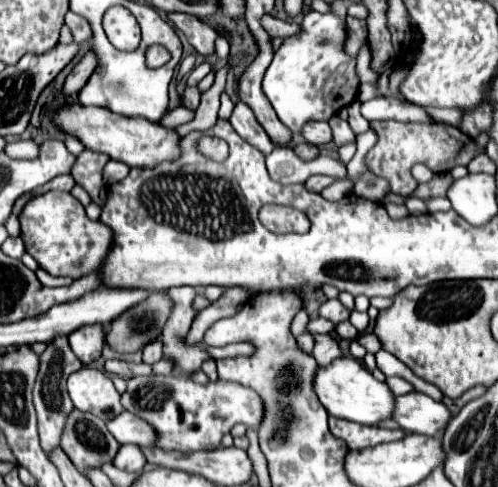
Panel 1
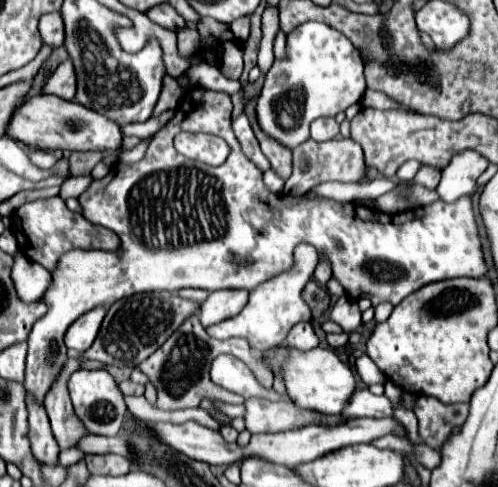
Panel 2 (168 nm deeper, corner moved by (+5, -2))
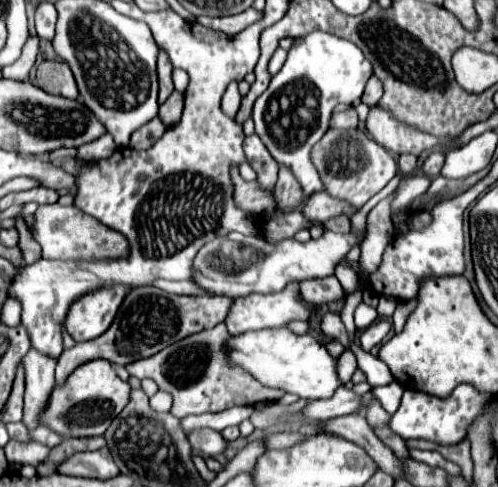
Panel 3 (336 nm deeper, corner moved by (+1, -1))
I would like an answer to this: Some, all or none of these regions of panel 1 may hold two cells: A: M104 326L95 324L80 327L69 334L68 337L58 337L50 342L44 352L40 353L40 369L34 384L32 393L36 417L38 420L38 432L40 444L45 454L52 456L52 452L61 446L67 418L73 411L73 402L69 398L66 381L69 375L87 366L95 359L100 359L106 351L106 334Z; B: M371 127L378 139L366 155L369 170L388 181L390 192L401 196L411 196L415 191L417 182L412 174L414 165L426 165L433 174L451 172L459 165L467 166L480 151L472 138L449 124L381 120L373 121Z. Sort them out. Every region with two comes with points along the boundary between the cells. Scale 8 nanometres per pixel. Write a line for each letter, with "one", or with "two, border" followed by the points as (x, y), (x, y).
A: two, border (68, 337), (67, 341), (70, 349), (83, 365)
B: one

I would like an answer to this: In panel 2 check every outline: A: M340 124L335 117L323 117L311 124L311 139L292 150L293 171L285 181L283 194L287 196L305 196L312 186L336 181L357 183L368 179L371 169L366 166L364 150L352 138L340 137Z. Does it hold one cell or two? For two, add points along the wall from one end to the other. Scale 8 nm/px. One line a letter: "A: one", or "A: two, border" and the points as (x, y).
A: two, border (339, 137), (323, 141), (311, 139)

